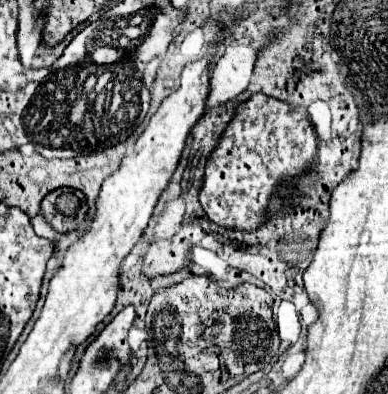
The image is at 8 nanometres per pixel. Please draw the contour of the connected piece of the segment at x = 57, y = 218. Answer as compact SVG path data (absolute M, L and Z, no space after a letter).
M78 191L78 197L80 197L80 201L84 201L82 203L82 207L80 207L80 211L78 211L78 215L72 219L72 217L66 217L66 215L62 215L62 213L54 213L54 207L52 207L52 213L50 211L46 211L46 209L42 209L44 213L46 213L46 219L48 219L48 223L58 231L58 233L68 233L68 231L74 231L76 227L80 227L84 221L86 221L86 215L88 215L88 205L86 205L86 197L84 197L84 193L82 191Z

